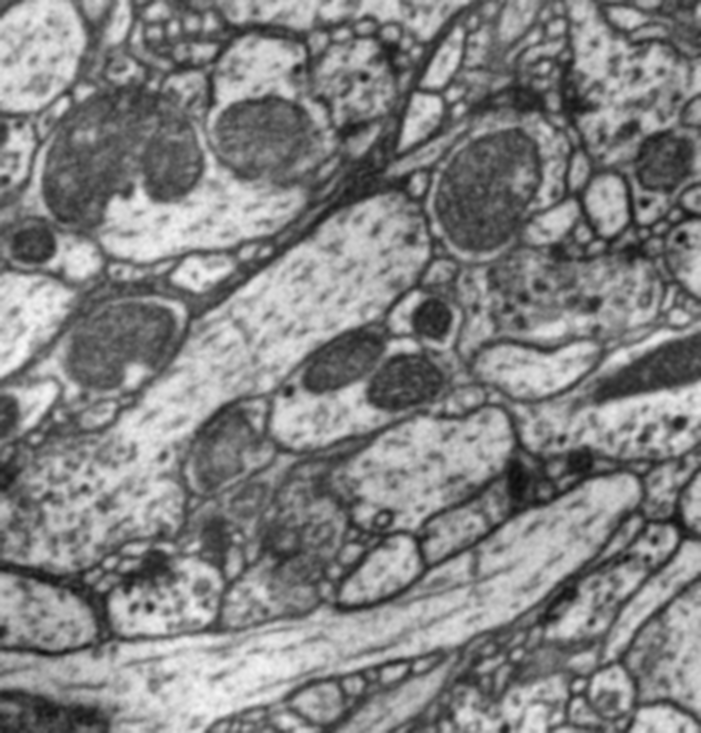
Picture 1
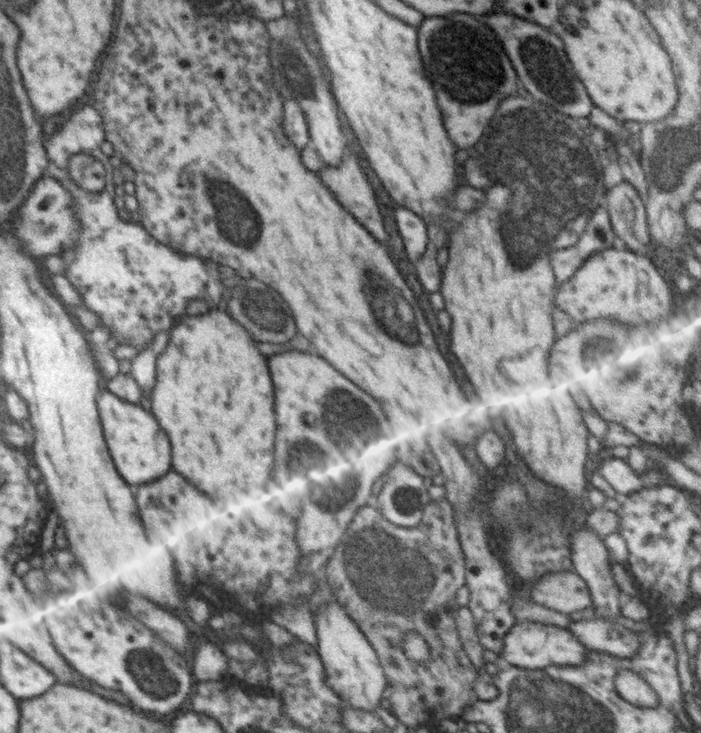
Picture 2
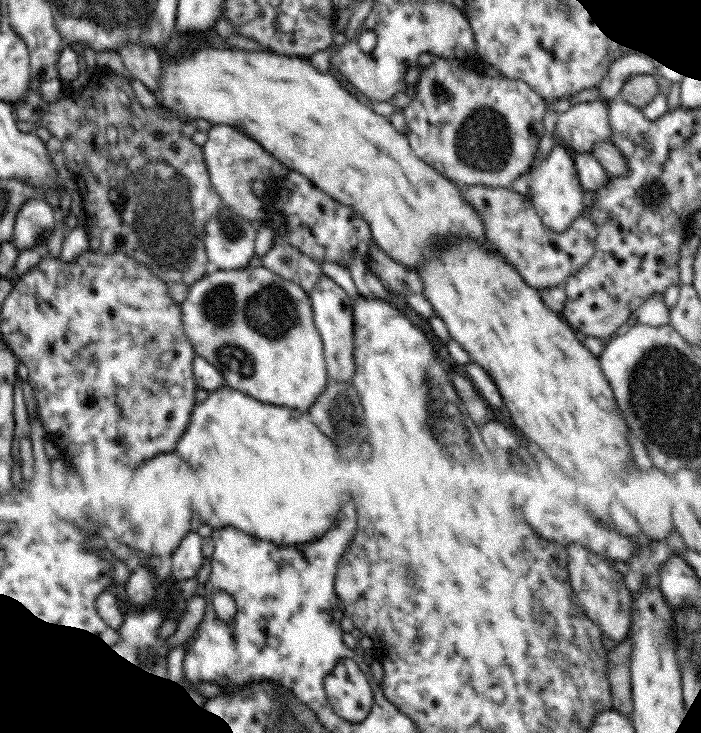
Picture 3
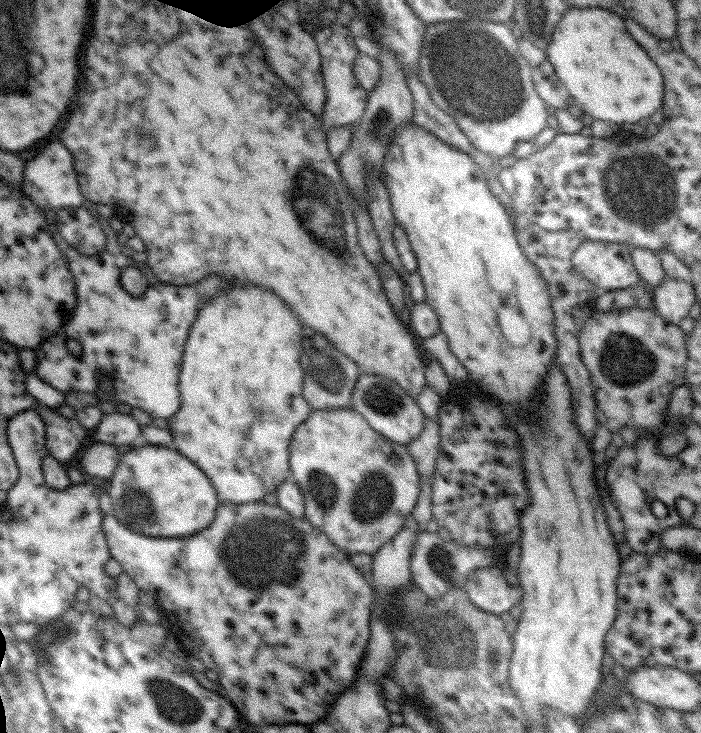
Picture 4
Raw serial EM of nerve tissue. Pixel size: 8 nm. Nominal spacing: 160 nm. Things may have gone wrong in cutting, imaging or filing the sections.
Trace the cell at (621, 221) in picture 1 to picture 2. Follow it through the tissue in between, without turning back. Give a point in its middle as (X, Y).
(527, 645)

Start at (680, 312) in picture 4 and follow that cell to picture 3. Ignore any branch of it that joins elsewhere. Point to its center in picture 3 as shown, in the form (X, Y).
(579, 127)

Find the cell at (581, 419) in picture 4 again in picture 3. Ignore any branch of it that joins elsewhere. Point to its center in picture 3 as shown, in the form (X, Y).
(545, 258)

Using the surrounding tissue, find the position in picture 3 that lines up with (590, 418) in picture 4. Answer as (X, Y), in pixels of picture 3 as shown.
(418, 151)

